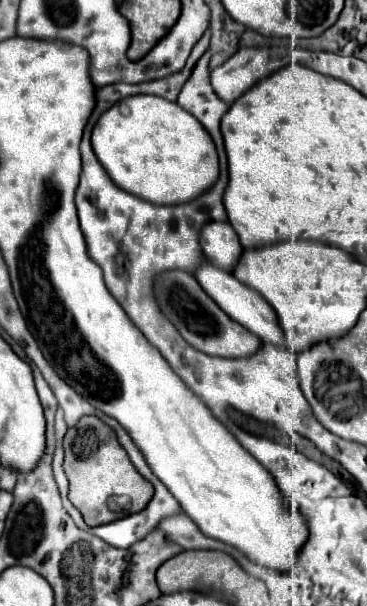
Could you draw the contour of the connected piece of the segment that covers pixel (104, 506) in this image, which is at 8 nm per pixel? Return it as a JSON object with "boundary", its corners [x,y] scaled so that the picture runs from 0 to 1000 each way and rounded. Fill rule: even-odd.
{"boundary":[[[229,686],[180,713],[174,749],[174,779],[191,795],[185,822],[218,842],[240,868],[294,865],[381,845],[414,822],[414,799],[376,782],[311,710],[267,686]]]}

